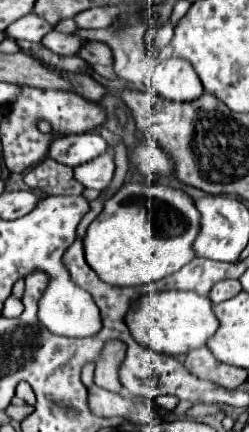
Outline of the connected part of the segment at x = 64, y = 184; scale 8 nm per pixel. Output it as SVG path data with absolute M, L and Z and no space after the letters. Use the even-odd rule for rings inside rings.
M50 157L32 167L24 175L24 183L30 189L38 189L46 195L80 195L84 191L84 187L74 181L72 167L60 165Z

